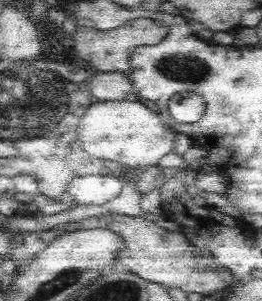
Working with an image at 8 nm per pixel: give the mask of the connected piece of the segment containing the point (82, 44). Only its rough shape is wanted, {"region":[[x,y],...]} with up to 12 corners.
{"region":[[148,16],[106,33],[77,29],[92,72],[131,77],[135,47],[157,45],[168,25]]}

